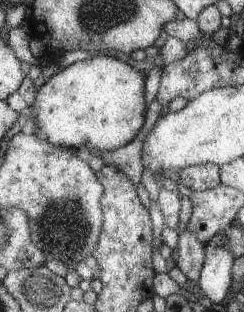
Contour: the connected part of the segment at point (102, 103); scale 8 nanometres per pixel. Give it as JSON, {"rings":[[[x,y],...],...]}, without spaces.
{"rings":[[[95,54],[91,58],[76,62],[53,75],[36,92],[34,105],[35,123],[39,127],[37,136],[47,139],[57,147],[73,147],[74,150],[113,151],[127,145],[139,135],[145,121],[145,99],[143,99],[143,75],[117,57]]]}

